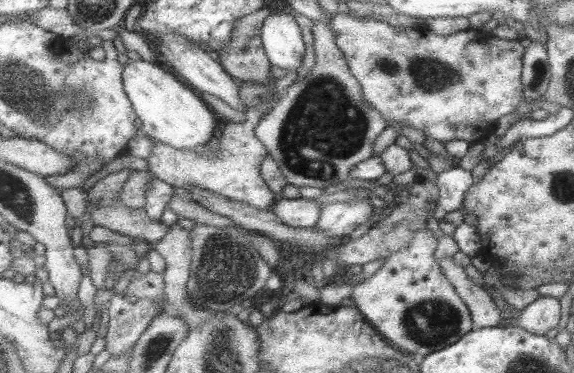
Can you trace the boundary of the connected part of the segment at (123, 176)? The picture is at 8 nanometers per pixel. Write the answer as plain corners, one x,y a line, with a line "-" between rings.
130,168
110,173
90,188
88,193
89,199
87,199
87,214
84,218
91,218
96,226
112,228
116,232
132,237
142,237
158,244
171,231
173,225
168,226
160,220
150,218
145,208
134,208
121,201
121,194
125,184
130,180
135,170

